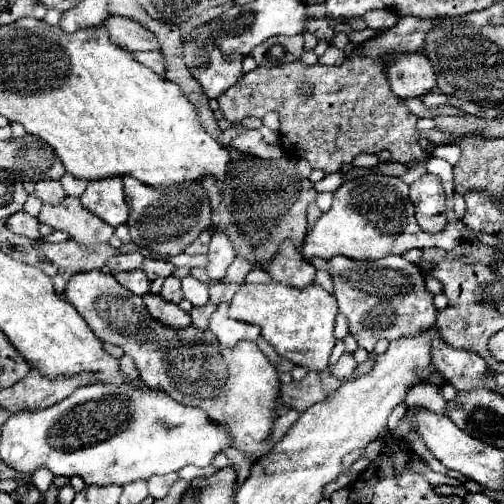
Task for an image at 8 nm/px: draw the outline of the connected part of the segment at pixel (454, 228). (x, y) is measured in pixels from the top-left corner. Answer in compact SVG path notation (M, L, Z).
M370 173L354 181L346 181L334 191L334 201L328 213L324 213L312 231L308 231L302 245L302 257L330 259L334 255L344 255L350 259L380 259L386 255L402 255L412 247L438 247L450 251L460 241L466 241L466 231L470 231L480 243L488 245L490 235L476 233L464 223L448 223L444 231L428 235L422 231L414 219L414 205L408 199L408 185L398 177L388 177L380 173Z

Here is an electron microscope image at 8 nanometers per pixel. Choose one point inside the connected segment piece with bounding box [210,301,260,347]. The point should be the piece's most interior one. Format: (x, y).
(228, 331)

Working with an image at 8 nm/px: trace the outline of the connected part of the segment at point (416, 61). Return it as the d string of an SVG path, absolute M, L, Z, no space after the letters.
M400 53L384 65L390 89L398 97L420 97L436 87L434 69L424 53Z

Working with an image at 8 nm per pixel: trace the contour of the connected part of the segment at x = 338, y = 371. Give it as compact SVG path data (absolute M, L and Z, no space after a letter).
M344 353L344 355L338 359L338 363L336 363L334 367L330 367L330 373L336 375L338 379L346 379L346 377L354 371L354 367L356 367L354 355L352 355L352 353Z

